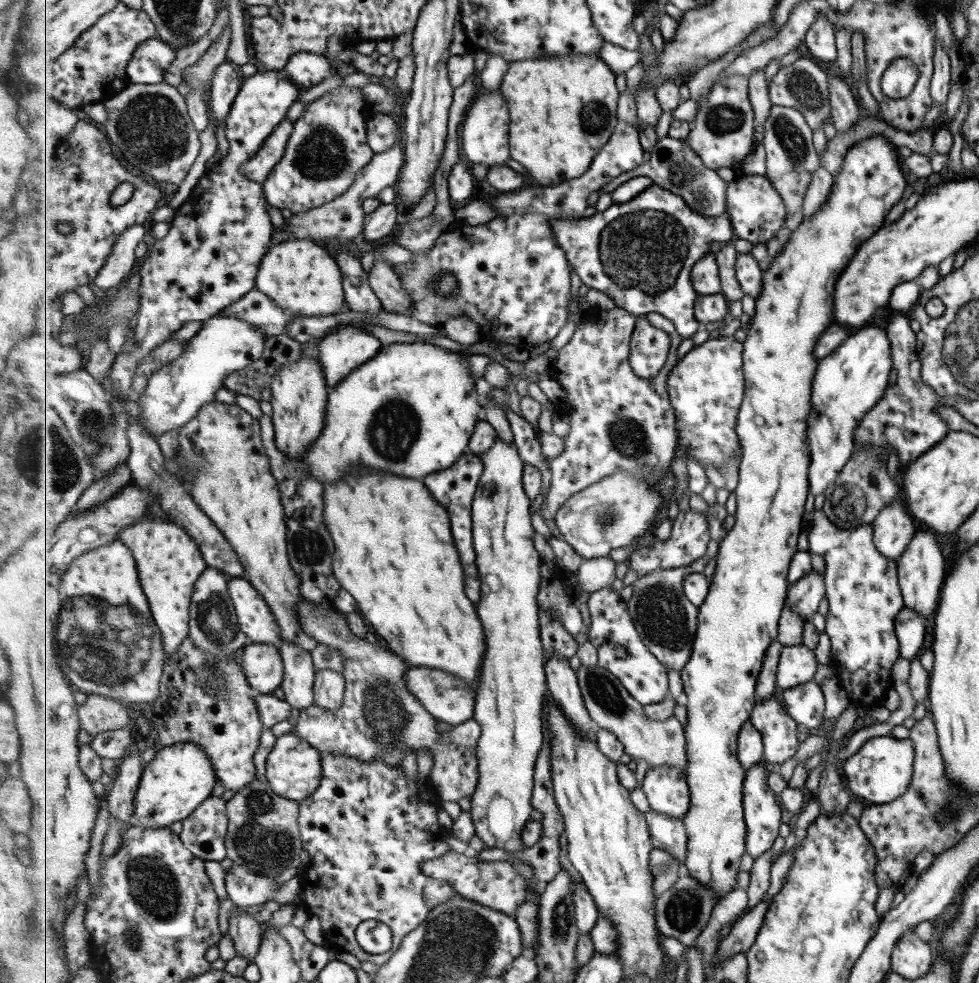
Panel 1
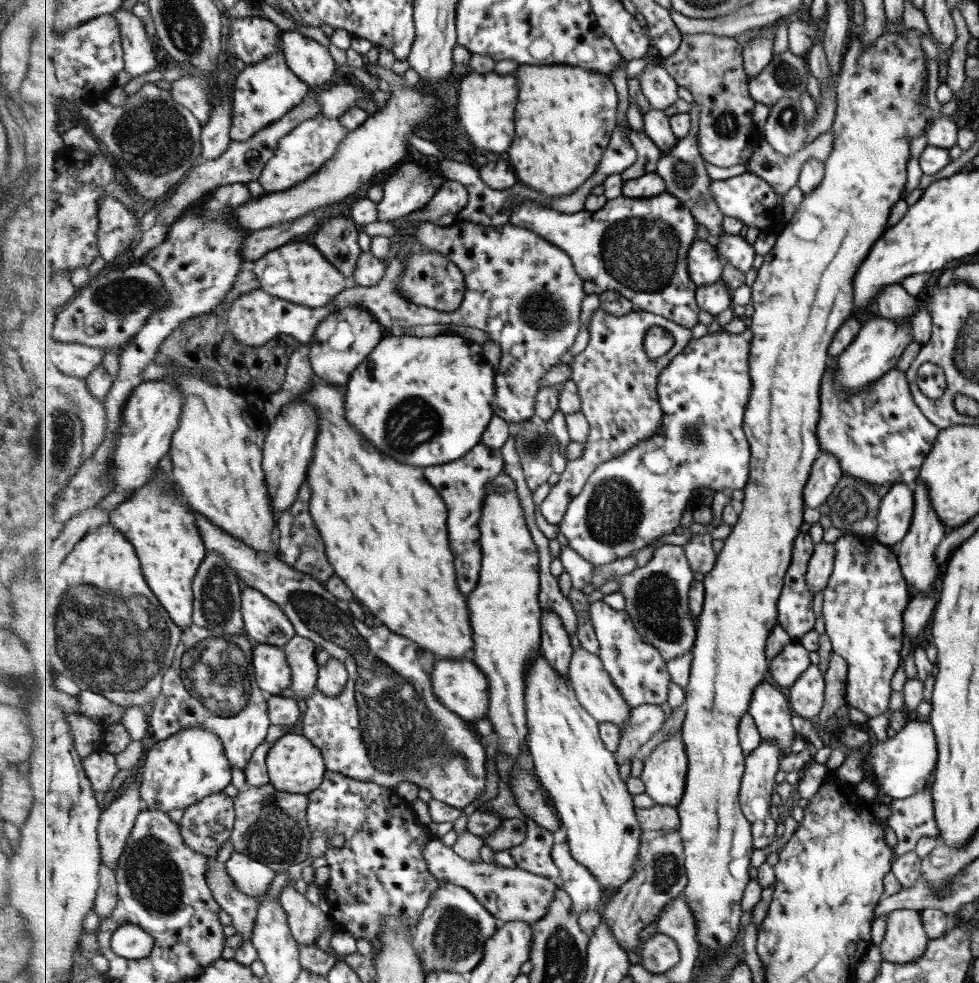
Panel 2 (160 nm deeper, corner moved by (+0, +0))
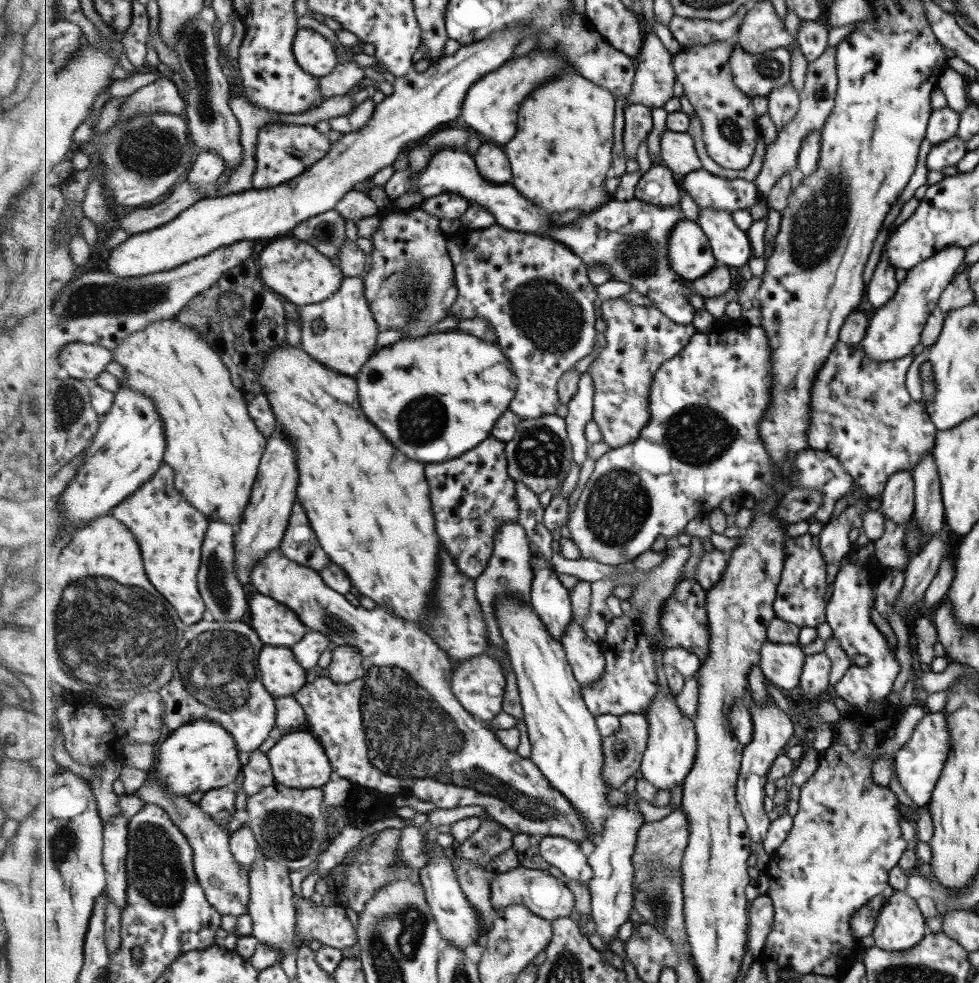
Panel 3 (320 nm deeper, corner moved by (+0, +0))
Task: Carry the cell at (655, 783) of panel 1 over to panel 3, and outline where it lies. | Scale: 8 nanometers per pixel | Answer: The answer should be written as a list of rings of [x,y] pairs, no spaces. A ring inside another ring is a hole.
[[[670,692],[667,696],[658,695],[651,708],[645,713],[651,722],[651,736],[644,754],[641,772],[643,778],[652,782],[658,789],[673,790],[684,783],[698,757],[698,731],[694,717],[689,718],[677,704],[677,696]]]

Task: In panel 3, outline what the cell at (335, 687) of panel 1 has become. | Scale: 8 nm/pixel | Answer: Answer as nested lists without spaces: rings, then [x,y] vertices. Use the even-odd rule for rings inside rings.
[[[355,645],[335,646],[332,663],[326,674],[333,682],[339,684],[352,683],[365,676],[364,656]]]

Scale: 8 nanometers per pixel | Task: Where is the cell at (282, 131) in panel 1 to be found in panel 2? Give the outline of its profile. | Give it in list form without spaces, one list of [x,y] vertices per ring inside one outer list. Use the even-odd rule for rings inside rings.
[[[320,92],[311,93],[306,96],[306,100],[297,108],[287,113],[281,121],[274,122],[266,129],[263,129],[254,138],[247,142],[232,141],[228,151],[215,160],[202,160],[195,165],[185,177],[185,180],[176,188],[174,194],[169,198],[169,202],[156,216],[157,224],[167,225],[169,227],[175,225],[177,220],[181,219],[185,212],[189,211],[193,205],[204,198],[210,190],[217,186],[231,183],[246,183],[251,180],[258,180],[270,158],[275,154],[279,141],[294,128],[297,128],[302,122],[315,118],[323,112],[323,107],[318,99]]]

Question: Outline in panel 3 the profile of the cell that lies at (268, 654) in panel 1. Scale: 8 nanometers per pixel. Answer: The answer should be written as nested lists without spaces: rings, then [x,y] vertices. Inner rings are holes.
[[[264,645],[259,653],[263,685],[275,698],[292,697],[306,686],[307,671],[290,648]]]

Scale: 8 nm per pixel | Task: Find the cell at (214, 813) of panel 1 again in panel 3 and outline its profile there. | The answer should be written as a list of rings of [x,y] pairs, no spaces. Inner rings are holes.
[[[221,787],[206,792],[199,804],[206,813],[214,816],[219,826],[228,826],[227,822],[237,812],[235,798],[237,796],[233,787]]]

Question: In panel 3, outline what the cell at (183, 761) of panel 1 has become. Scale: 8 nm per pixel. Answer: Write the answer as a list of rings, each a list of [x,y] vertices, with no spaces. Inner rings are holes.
[[[203,718],[171,732],[168,738],[157,748],[157,759],[153,773],[162,785],[174,795],[193,794],[193,792],[209,792],[221,787],[232,787],[235,778],[242,772],[239,760],[238,742],[225,727],[213,720]]]

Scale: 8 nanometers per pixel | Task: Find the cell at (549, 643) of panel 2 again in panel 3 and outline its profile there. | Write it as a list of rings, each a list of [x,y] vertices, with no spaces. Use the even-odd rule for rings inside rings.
[[[534,551],[534,582],[532,605],[547,625],[550,633],[561,641],[564,630],[572,621],[572,600],[570,591],[559,580],[557,571],[547,559],[541,559]]]

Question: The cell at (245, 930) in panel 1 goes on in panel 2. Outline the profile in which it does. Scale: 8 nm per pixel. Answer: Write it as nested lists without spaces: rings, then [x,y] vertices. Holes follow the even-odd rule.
[[[209,857],[209,865],[206,879],[210,889],[214,891],[222,909],[231,916],[232,925],[242,934],[243,942],[251,941],[260,902],[240,891],[227,872],[226,863],[219,862],[216,857]]]

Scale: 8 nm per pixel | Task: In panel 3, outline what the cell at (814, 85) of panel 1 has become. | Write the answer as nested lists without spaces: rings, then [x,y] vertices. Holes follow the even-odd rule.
[[[738,42],[731,53],[730,65],[733,66],[734,81],[741,90],[755,98],[757,95],[767,97],[771,91],[782,87],[791,80],[791,54],[789,49],[779,47],[771,49],[765,54],[748,53]]]

